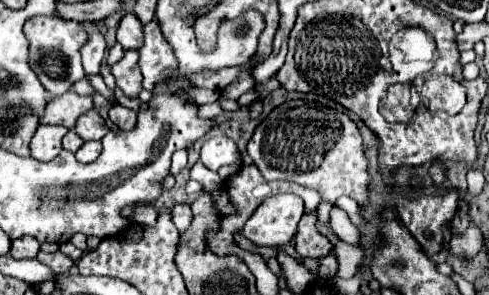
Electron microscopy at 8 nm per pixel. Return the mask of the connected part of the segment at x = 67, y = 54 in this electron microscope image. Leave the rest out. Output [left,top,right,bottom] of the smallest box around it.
[23,17,87,95]

